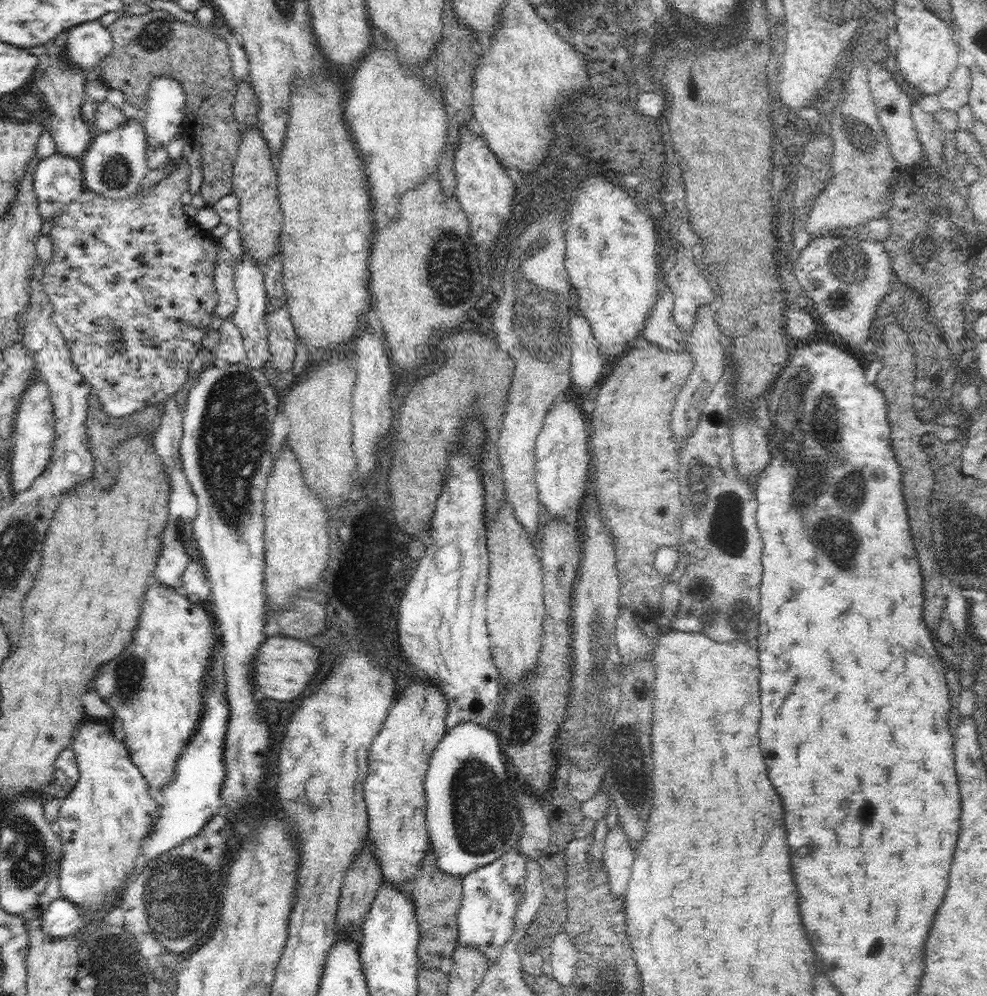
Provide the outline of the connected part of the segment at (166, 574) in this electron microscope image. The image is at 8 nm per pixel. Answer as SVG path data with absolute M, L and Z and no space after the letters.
M164 548L159 554L157 568L155 571L155 579L160 583L164 583L169 588L182 590L182 574L185 574L187 564L190 563L190 556L186 553L186 549Z

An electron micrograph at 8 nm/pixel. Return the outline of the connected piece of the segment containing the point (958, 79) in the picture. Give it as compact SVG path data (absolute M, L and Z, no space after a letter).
M966 62L966 64L960 64L955 68L946 91L939 93L938 100L941 109L958 111L969 102L970 90L970 69L968 69L968 62Z

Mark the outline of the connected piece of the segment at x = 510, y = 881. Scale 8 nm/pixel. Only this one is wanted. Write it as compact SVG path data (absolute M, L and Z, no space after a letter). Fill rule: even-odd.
M510 849L502 856L462 877L463 899L457 914L458 943L466 947L478 947L488 957L488 962L496 961L502 947L514 933L514 918L518 905L522 902L526 878L526 856L517 849Z

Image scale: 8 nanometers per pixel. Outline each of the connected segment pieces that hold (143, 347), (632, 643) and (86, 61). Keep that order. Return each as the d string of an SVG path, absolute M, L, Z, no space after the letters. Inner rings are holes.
M181 160L180 166L170 176L160 180L144 194L139 194L136 191L114 199L114 197L104 197L100 193L85 188L78 199L68 203L63 212L51 222L52 229L49 238L53 246L52 259L43 266L44 275L41 283L52 303L53 319L62 332L65 343L70 348L76 369L90 383L91 390L96 393L98 400L102 403L102 408L112 418L134 417L135 413L147 406L175 396L177 390L188 380L188 366L200 352L204 333L210 327L211 314L215 312L219 298L214 284L214 269L218 263L216 257L219 254L218 243L220 240L214 239L210 233L204 234L193 218L184 212L181 196L188 191L189 184L189 164L186 160Z
M621 607L618 611L619 616L615 623L615 639L620 651L623 666L630 667L630 663L644 659L644 657L654 658L656 653L657 638L650 638L644 635L639 628L639 619L628 607Z
M100 19L86 21L77 24L68 30L68 36L65 44L66 61L70 65L76 65L80 69L92 69L99 65L100 61L110 53L113 47L113 38L110 31L102 25Z

